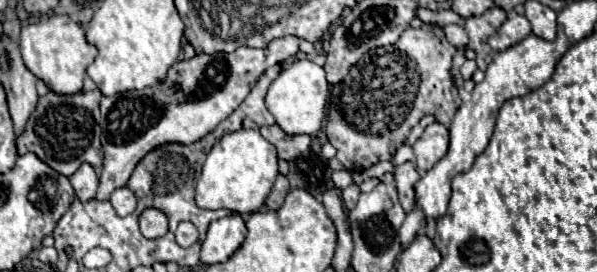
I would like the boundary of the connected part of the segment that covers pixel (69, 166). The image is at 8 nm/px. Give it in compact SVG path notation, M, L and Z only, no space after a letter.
M101 90L77 92L71 96L47 92L47 96L39 98L39 104L31 114L23 134L17 138L19 154L33 152L47 166L51 166L59 174L65 174L67 178L73 176L77 168L85 162L89 162L93 168L99 168L103 164L103 150L99 142L101 130L91 114L91 108L99 108L101 96Z

